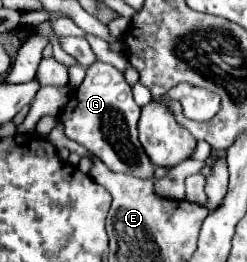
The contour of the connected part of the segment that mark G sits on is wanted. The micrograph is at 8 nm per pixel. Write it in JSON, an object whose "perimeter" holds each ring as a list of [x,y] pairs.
{"perimeter":[[[96,61],[88,69],[82,85],[72,93],[58,119],[64,123],[64,131],[70,139],[90,149],[112,171],[152,179],[152,163],[138,141],[138,117],[140,107],[134,103],[132,87],[126,83],[124,75],[116,67]]]}

